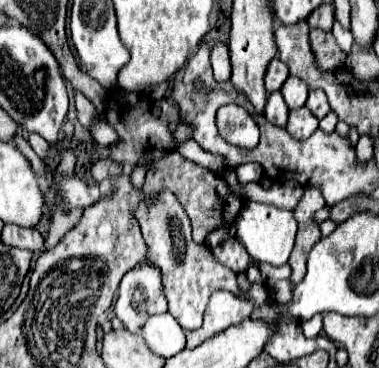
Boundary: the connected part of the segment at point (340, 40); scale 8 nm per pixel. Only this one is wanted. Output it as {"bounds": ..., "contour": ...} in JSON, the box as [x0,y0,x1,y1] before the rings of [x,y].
{"bounds":[332,19,354,55],"contour":[[[335,19],[332,34],[338,45],[342,47],[342,51],[344,51],[346,55],[350,55],[350,47],[352,47],[352,43],[354,43],[354,41],[352,41],[352,33],[345,30]]]}

